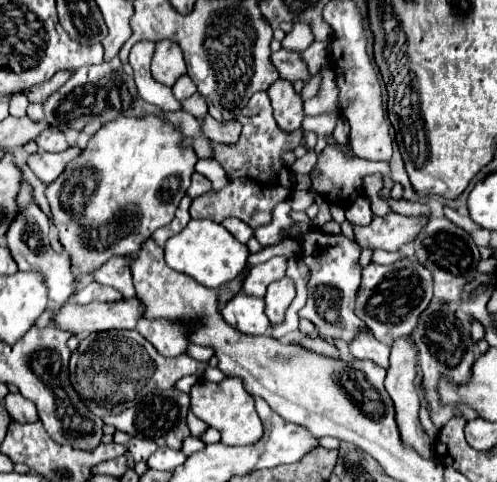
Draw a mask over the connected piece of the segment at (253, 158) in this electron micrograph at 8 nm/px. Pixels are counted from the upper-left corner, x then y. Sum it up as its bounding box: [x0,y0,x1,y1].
[190,93,302,227]

